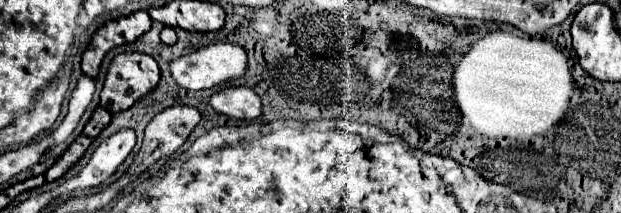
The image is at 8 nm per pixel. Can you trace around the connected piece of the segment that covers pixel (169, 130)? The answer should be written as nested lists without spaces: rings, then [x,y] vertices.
[[[172,106],[156,114],[146,126],[146,136],[134,166],[138,164],[146,170],[162,156],[174,154],[186,142],[198,122],[200,112],[192,106]]]

